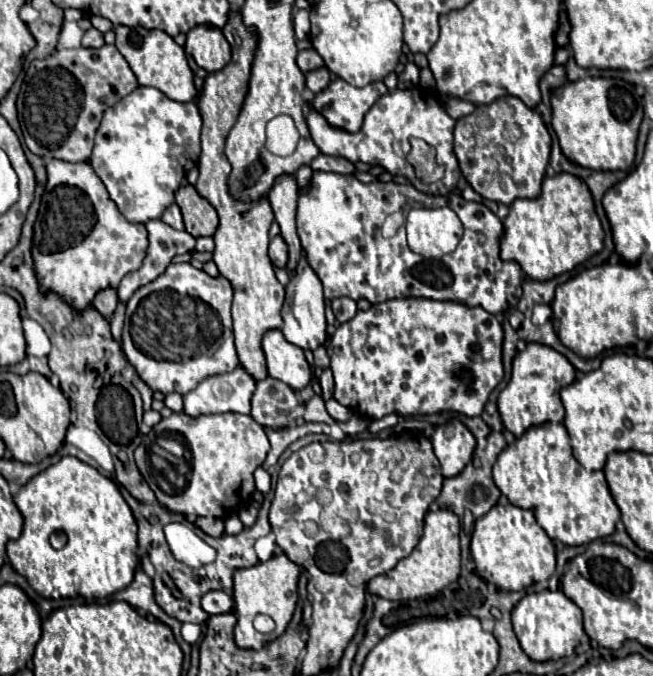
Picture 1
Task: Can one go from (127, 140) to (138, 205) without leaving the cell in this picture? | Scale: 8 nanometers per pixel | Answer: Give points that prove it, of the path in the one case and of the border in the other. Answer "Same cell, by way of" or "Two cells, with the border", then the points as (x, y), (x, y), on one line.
Same cell, by way of (149, 197)

